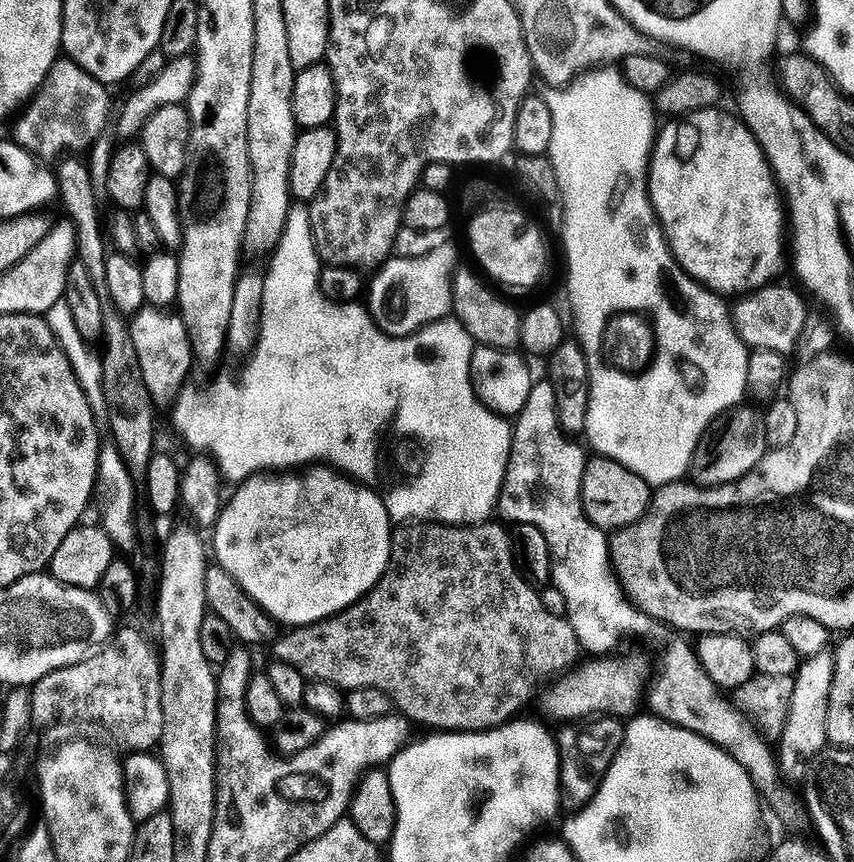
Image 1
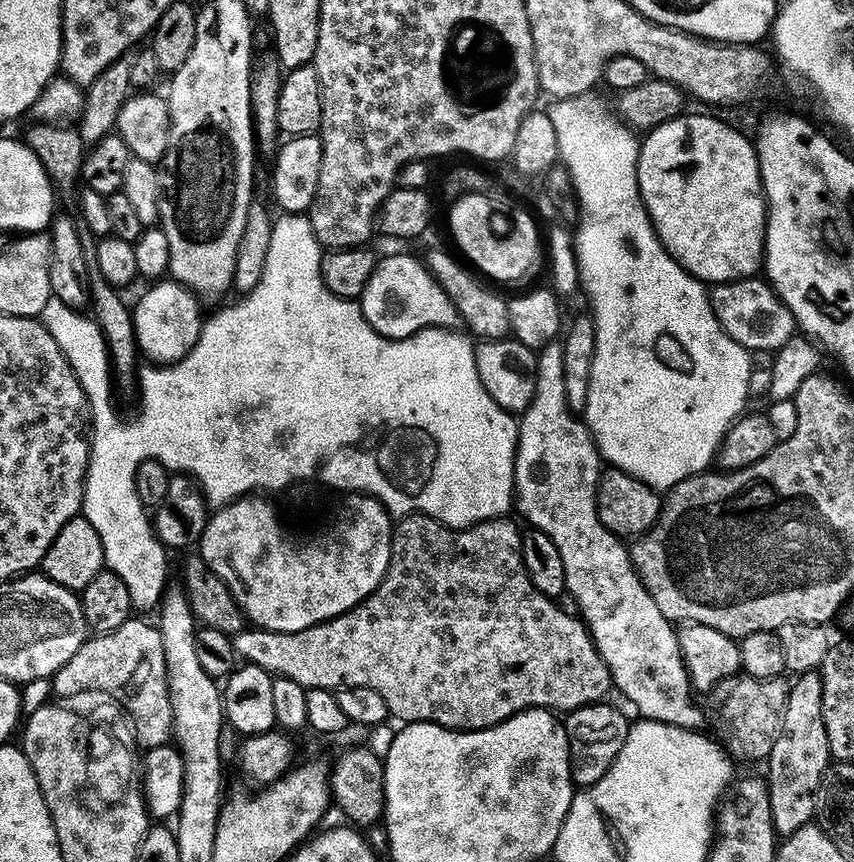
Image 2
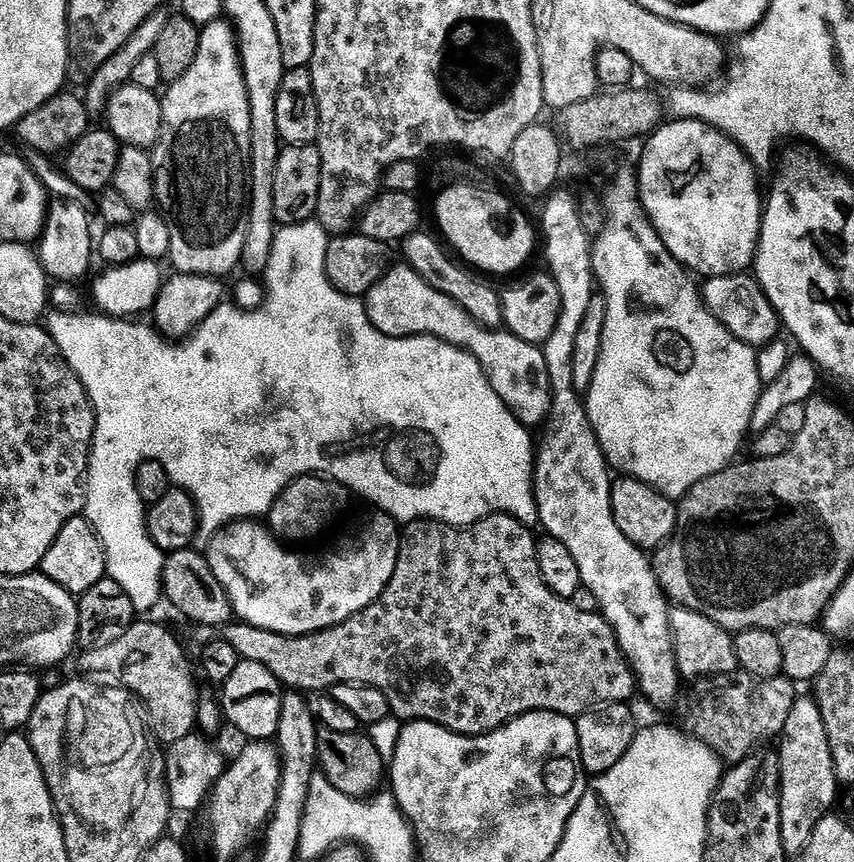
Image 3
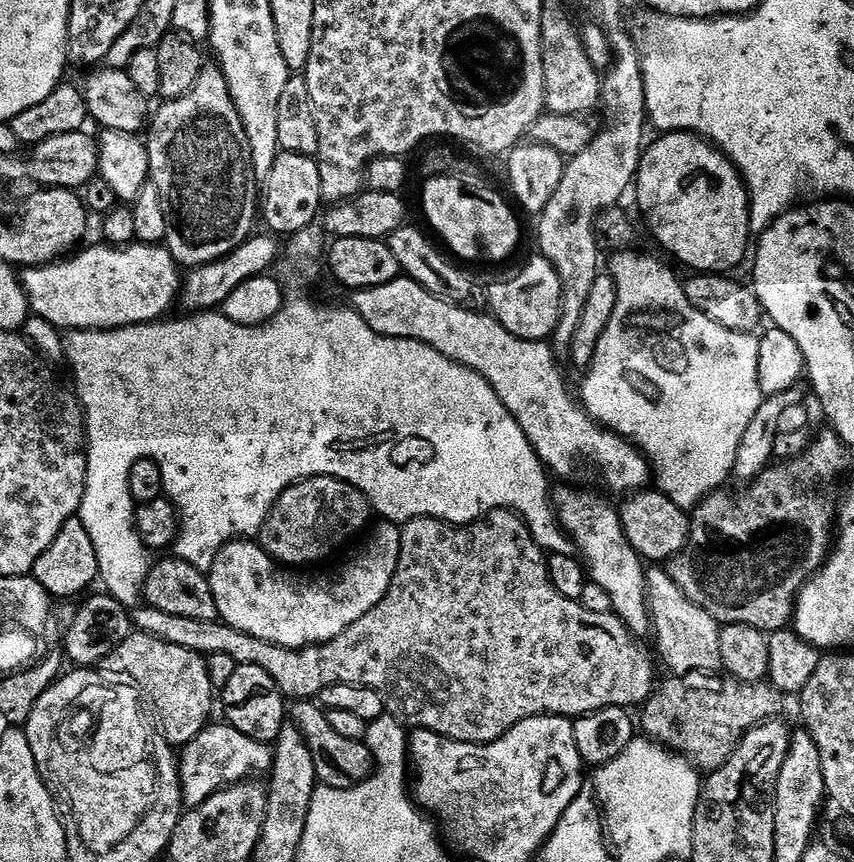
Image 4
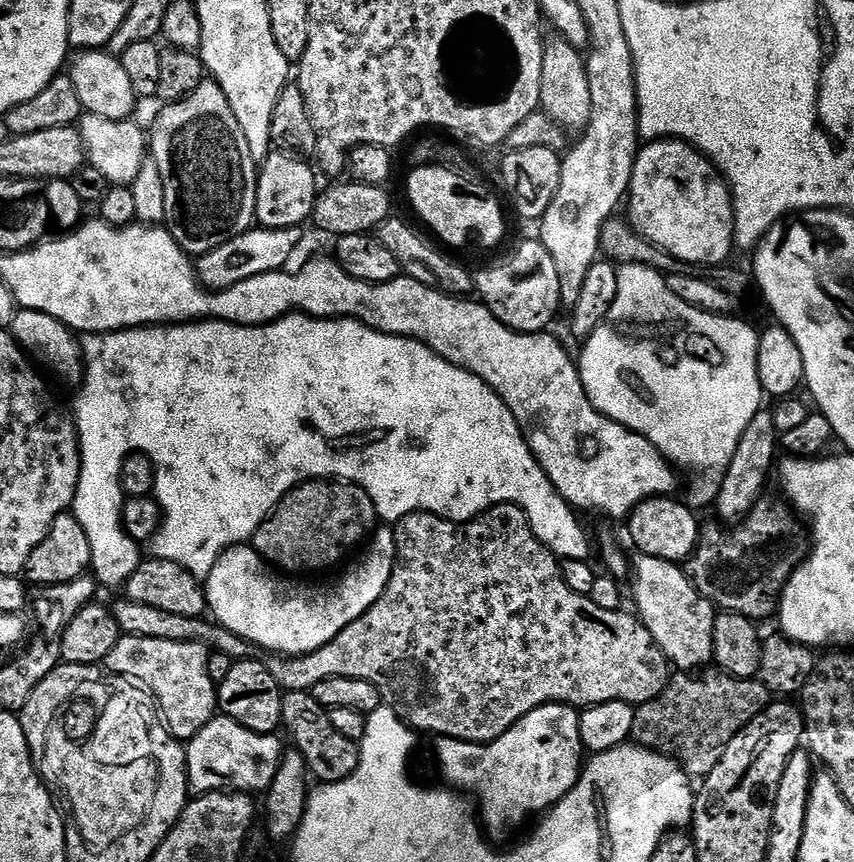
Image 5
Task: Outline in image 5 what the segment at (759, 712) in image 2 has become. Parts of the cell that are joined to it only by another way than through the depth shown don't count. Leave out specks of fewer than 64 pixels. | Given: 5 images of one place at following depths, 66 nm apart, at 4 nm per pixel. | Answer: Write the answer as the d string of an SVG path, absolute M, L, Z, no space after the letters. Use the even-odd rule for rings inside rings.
M712 666L705 667L703 670L680 670L675 675L665 683L663 690L653 700L636 708L631 739L637 740L635 743L639 747L671 758L689 777L703 778L710 774L714 761L728 743L763 708L768 707L770 695L767 692L767 686L759 679L739 680L737 676L729 676L727 672L721 672Z

